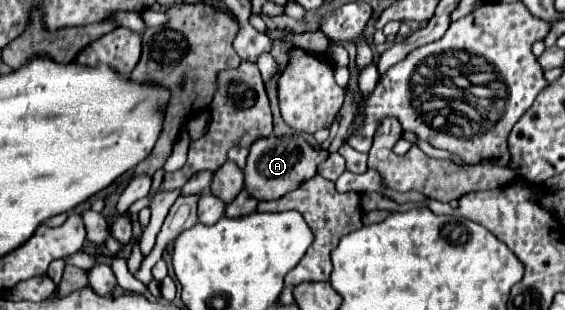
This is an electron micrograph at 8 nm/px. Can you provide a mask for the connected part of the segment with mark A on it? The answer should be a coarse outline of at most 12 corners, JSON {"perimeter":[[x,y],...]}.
{"perimeter":[[301,133],[249,147],[245,189],[279,199],[317,173],[327,151]]}

